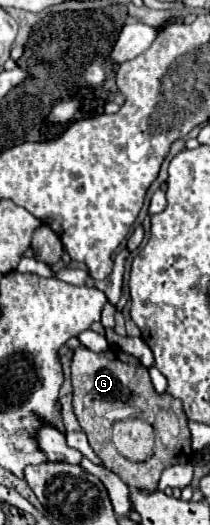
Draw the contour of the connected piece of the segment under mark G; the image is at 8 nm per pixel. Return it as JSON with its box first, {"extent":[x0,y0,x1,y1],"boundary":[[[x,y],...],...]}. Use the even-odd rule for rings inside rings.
{"extent":[70,347,194,491],"boundary":[[[76,347],[72,353],[70,371],[72,371],[72,387],[74,387],[74,413],[82,425],[82,431],[86,433],[96,457],[110,471],[114,471],[128,487],[154,491],[166,467],[174,463],[192,461],[194,451],[190,447],[190,429],[188,429],[188,419],[182,411],[182,403],[168,393],[158,395],[152,387],[148,369],[136,357],[126,355],[120,349],[116,349],[116,353],[112,349],[104,353],[94,353],[86,347]],[[128,417],[146,419],[156,429],[154,455],[142,463],[134,463],[126,459],[124,455],[118,453],[118,449],[112,443],[112,423]]]}

